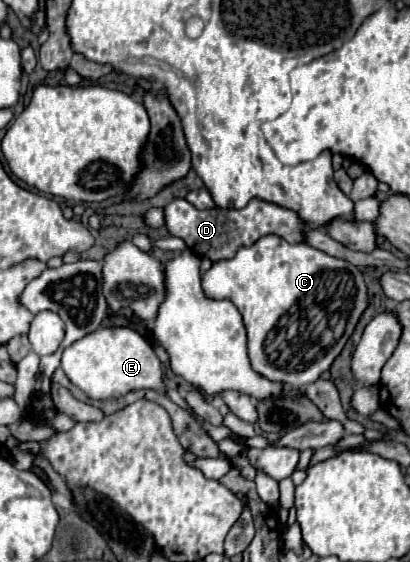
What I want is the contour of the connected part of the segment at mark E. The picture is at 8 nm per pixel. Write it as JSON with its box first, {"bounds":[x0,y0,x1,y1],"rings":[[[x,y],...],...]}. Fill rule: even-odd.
{"bounds":[60,328,196,416],"rings":[[[100,328],[92,334],[86,334],[82,340],[64,348],[60,368],[68,380],[92,400],[108,400],[114,396],[124,396],[132,390],[150,388],[168,394],[174,403],[196,416],[185,400],[187,391],[172,387],[152,344],[131,328]]]}

